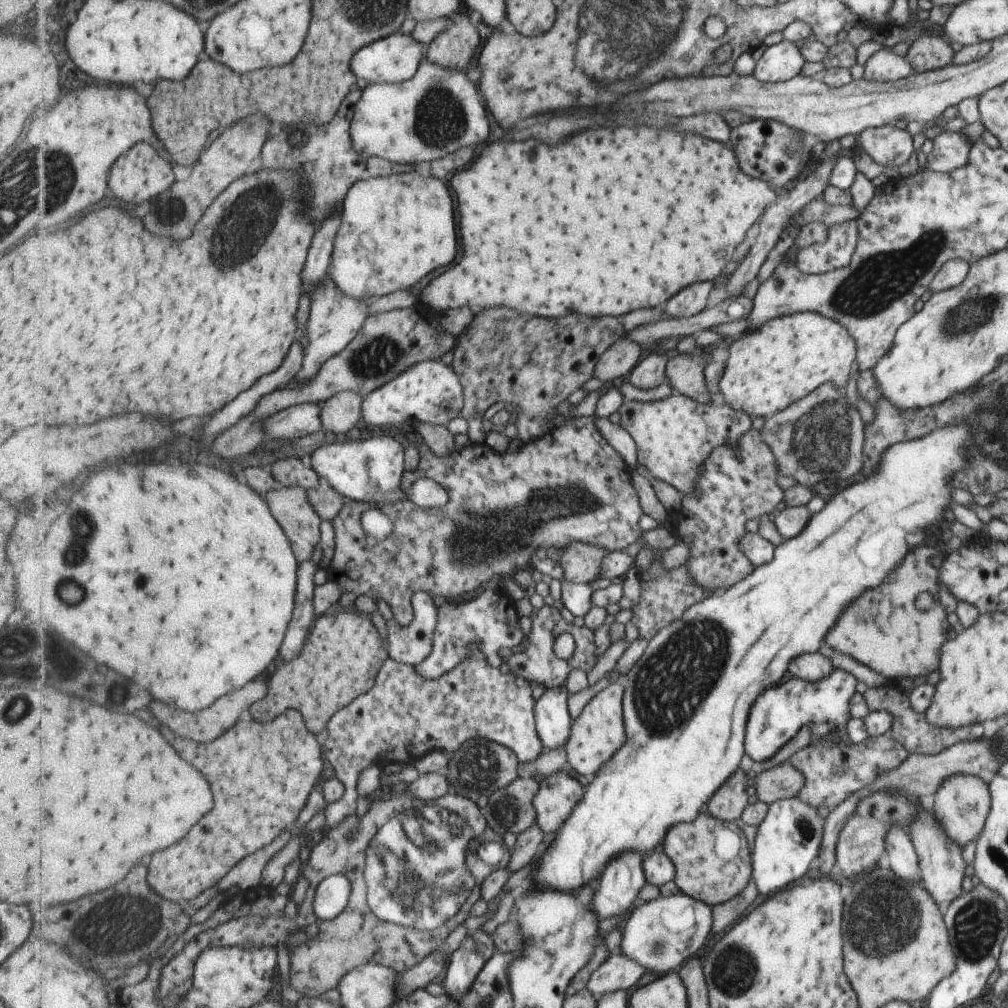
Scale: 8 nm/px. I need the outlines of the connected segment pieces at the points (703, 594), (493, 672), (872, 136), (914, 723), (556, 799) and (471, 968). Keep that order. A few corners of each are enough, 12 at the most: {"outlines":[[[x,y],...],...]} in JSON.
{"outlines":[[[683,564],[642,572],[631,621],[650,641],[710,590]],[[475,645],[425,678],[389,658],[328,722],[345,783],[324,828],[354,814],[369,766],[486,738],[545,751],[533,686]],[[900,125],[865,129],[855,142],[875,164],[905,164],[915,151]],[[893,686],[867,688],[871,711],[892,716],[889,736],[909,755],[945,749],[949,731],[911,708],[908,693]],[[569,772],[543,778],[534,798],[547,838],[585,798]],[[478,928],[451,954],[443,986],[455,1000],[497,953]]]}

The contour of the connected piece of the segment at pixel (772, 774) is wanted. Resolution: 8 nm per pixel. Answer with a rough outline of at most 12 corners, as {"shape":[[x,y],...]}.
{"shape":[[787,762],[753,774],[751,792],[767,805],[795,797],[803,773]]}

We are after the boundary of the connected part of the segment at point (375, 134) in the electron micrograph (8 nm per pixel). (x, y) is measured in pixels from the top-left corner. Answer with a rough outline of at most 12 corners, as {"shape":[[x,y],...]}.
{"shape":[[427,58],[368,84],[354,108],[367,160],[431,163],[483,142],[467,74]]}

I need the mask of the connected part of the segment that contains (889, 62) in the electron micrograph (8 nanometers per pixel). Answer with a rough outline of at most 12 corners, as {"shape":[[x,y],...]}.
{"shape":[[881,47],[865,61],[862,77],[893,82],[912,71],[904,57]]}

